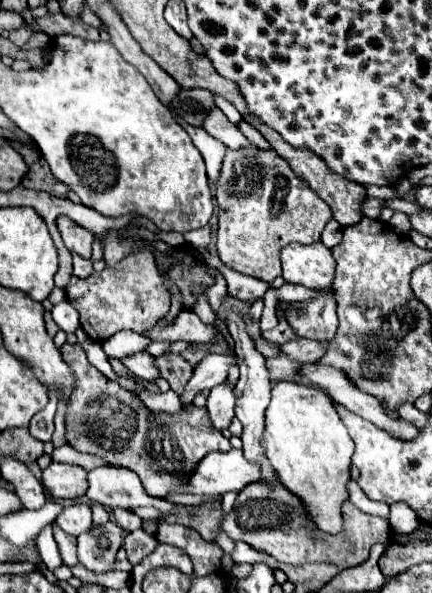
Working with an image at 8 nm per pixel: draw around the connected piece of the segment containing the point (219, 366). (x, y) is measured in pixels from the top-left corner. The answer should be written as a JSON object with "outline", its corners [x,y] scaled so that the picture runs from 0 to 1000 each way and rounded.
{"outline":[[[479,597],[447,624],[438,648],[433,648],[428,661],[419,664],[419,678],[442,681],[461,661],[470,661],[488,651],[516,648],[525,641],[525,624],[539,610],[549,610],[549,604],[530,600],[530,597]]]}

